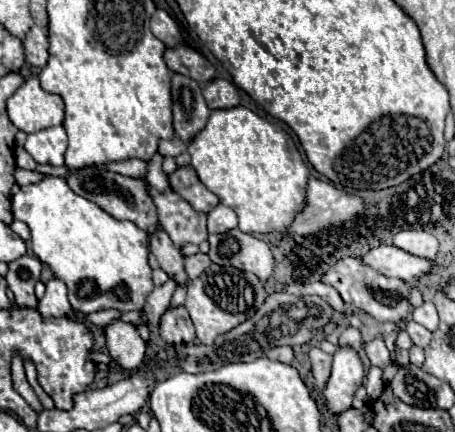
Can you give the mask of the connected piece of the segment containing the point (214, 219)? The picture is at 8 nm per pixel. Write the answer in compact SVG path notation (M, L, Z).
M218 204L214 210L208 212L208 232L210 234L222 234L238 226L238 216L232 208Z

